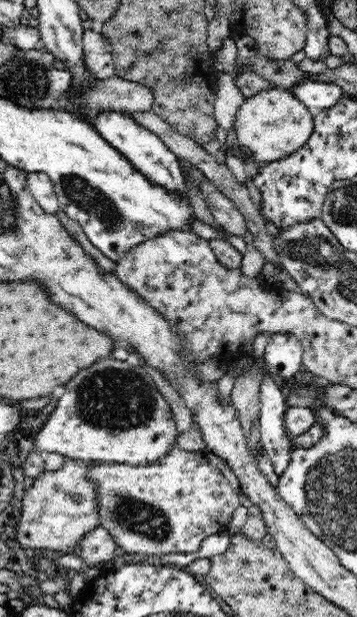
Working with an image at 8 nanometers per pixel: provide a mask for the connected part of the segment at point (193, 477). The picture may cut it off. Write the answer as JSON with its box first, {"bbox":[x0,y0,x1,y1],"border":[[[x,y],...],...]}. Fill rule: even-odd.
{"bbox":[87,448,242,561],"border":[[[173,448],[167,452],[166,456],[157,459],[155,463],[146,466],[132,466],[129,464],[111,464],[111,463],[97,463],[87,462],[87,480],[91,480],[97,488],[98,516],[99,523],[113,536],[115,544],[122,547],[127,553],[135,553],[135,555],[148,555],[150,561],[156,561],[161,555],[168,553],[195,553],[200,550],[201,542],[210,535],[219,534],[224,531],[231,521],[233,511],[241,505],[239,497],[241,497],[242,490],[238,476],[234,474],[232,469],[221,459],[218,455],[208,453],[206,450],[187,451],[179,448]]]}

